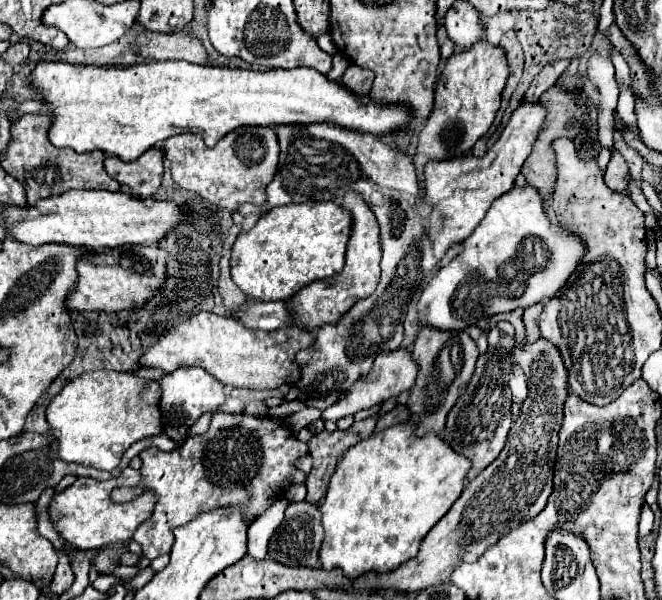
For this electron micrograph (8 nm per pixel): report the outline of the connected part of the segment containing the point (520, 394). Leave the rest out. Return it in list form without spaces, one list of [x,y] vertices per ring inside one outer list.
[[[514,375],[509,381],[509,387],[513,394],[513,400],[517,403],[522,403],[529,394],[527,379],[525,375]]]

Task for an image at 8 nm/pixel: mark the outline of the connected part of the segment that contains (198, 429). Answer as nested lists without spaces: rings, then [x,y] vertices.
[[[205,412],[189,430],[187,430],[187,436],[195,436],[195,434],[203,434],[205,430],[209,430],[209,420],[211,420],[213,412]]]

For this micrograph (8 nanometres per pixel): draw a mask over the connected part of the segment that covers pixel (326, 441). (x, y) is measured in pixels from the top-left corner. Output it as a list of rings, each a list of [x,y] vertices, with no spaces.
[[[369,416],[361,422],[353,422],[349,430],[323,430],[309,440],[309,454],[313,456],[313,468],[307,478],[307,502],[319,504],[327,494],[329,478],[337,468],[337,462],[343,458],[347,448],[369,438],[377,426],[379,416]]]

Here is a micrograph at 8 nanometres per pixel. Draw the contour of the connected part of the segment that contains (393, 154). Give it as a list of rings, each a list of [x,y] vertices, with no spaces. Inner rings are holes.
[[[521,102],[521,106],[511,114],[505,130],[501,132],[499,140],[487,150],[485,156],[471,156],[471,152],[453,156],[447,160],[429,160],[425,166],[425,180],[423,184],[417,178],[417,170],[413,164],[413,156],[389,146],[381,138],[371,138],[371,134],[347,134],[347,130],[339,130],[335,124],[311,124],[311,126],[277,126],[277,136],[281,144],[281,158],[279,168],[273,182],[267,186],[267,202],[263,206],[245,204],[239,208],[243,216],[253,212],[265,214],[267,210],[283,204],[305,204],[309,200],[319,202],[341,202],[347,190],[357,192],[369,204],[377,222],[381,226],[381,246],[383,246],[383,260],[381,260],[381,280],[377,290],[359,302],[353,304],[349,312],[345,312],[335,324],[325,324],[319,328],[315,342],[311,348],[301,350],[297,354],[297,362],[301,368],[301,398],[307,400],[309,406],[325,410],[333,402],[339,400],[339,394],[347,390],[359,376],[367,374],[383,350],[395,350],[401,346],[403,340],[403,320],[407,316],[407,304],[411,302],[419,282],[427,278],[433,268],[445,258],[447,250],[463,242],[485,218],[489,206],[495,198],[505,194],[513,188],[517,174],[521,172],[523,162],[533,150],[533,144],[541,132],[543,120],[547,116],[547,106],[541,102]]]

